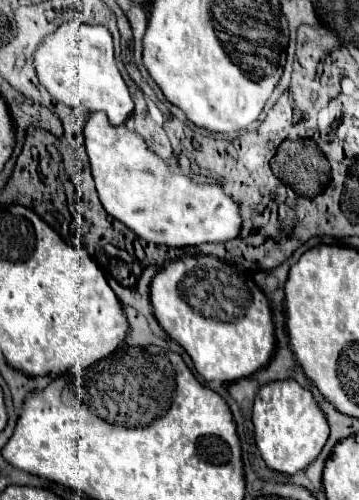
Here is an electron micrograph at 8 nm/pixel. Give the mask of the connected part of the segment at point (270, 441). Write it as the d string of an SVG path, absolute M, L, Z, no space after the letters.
M294 379L272 381L260 389L252 407L252 423L256 447L264 463L270 469L288 475L306 469L320 455L330 433L326 417L316 405L312 393L300 387Z

